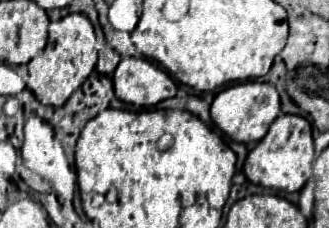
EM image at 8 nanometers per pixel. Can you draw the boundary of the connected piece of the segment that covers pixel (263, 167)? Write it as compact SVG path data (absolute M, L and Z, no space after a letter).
M279 116L267 136L249 152L245 162L245 176L263 188L279 188L285 192L297 192L309 178L309 164L313 160L313 130L311 124L301 116Z

